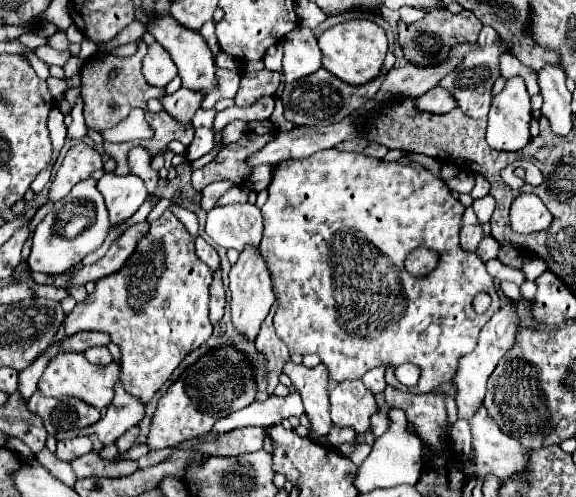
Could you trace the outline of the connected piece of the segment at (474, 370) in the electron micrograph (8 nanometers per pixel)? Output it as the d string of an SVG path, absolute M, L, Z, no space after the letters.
M509 301L505 307L501 307L491 319L489 323L481 329L481 335L479 335L479 343L475 347L475 351L471 351L469 355L465 355L459 363L459 369L457 369L457 375L453 377L455 385L457 385L457 407L459 407L459 417L463 419L469 419L475 409L483 403L483 397L485 397L485 391L487 391L487 379L489 375L493 373L497 361L515 345L515 337L517 337L517 331L519 331L519 313L517 313L517 303L515 301Z

